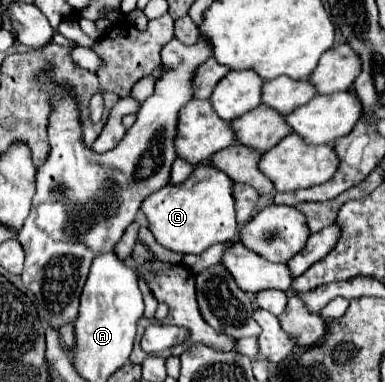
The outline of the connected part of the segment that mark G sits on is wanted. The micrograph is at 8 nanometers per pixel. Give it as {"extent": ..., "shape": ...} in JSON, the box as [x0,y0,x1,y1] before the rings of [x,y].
{"extent":[141,164,237,254],"shape":[[[209,164],[195,166],[195,174],[187,182],[149,194],[141,204],[141,212],[155,240],[179,254],[201,254],[205,248],[227,242],[237,234],[233,182]]]}

